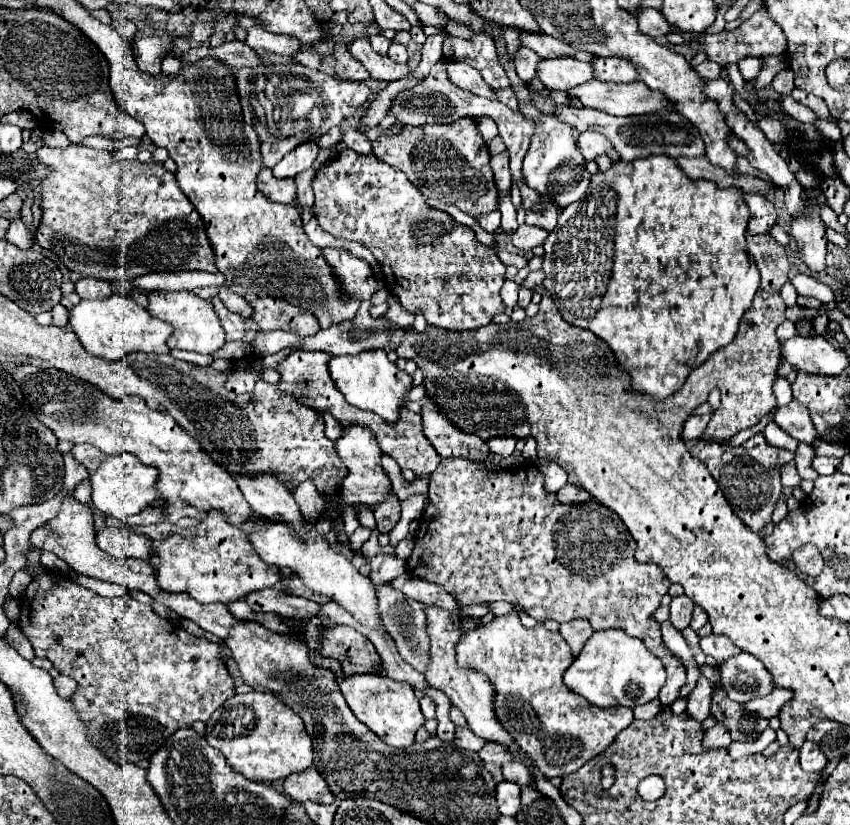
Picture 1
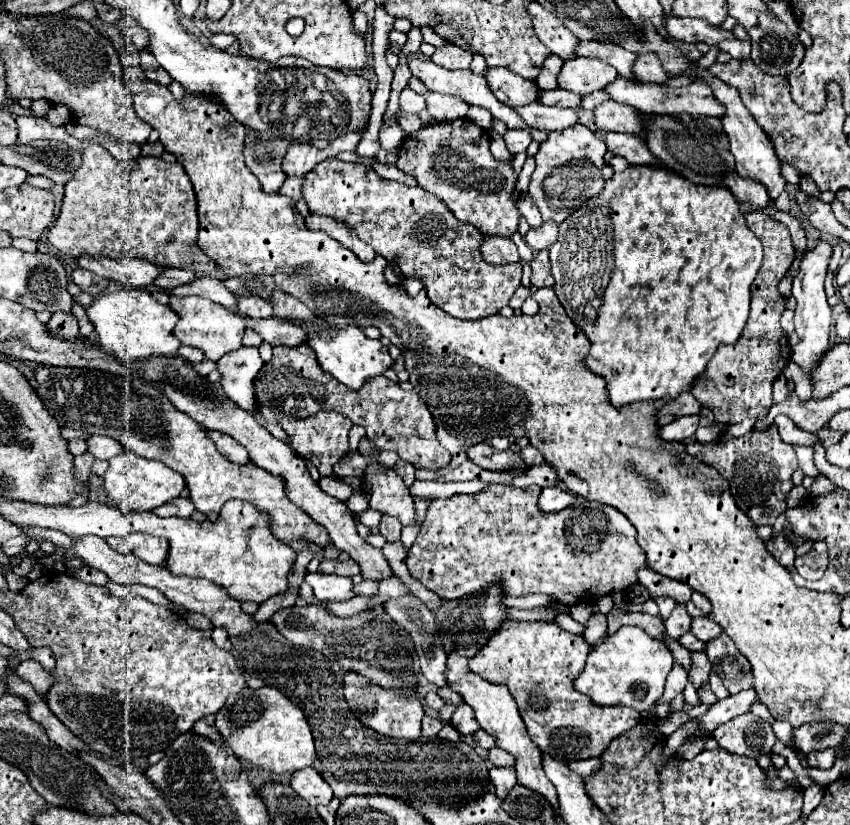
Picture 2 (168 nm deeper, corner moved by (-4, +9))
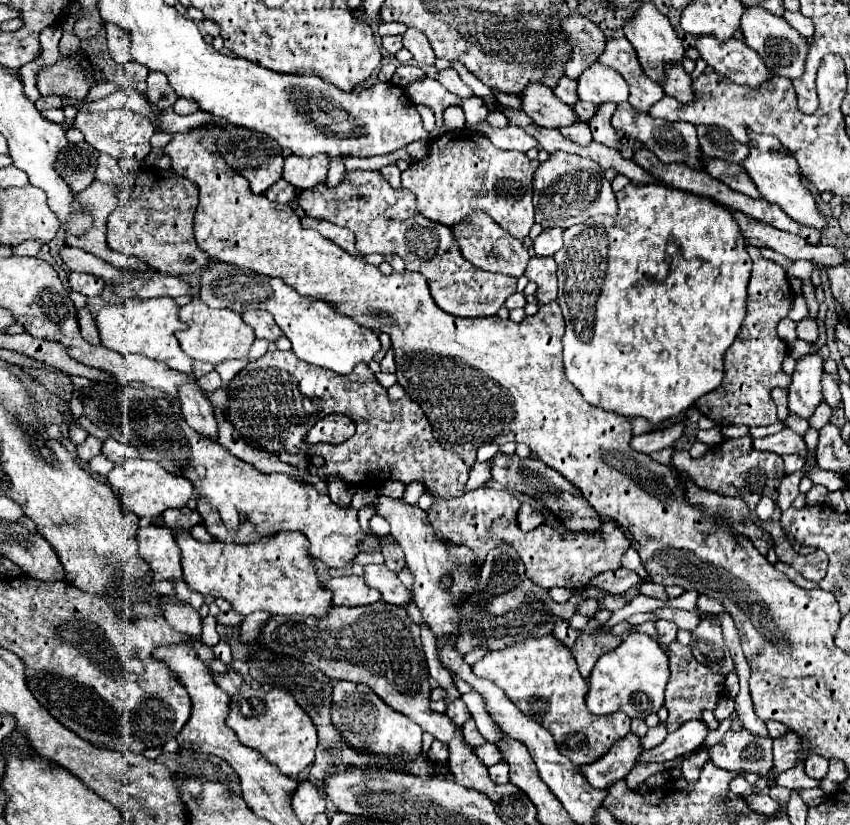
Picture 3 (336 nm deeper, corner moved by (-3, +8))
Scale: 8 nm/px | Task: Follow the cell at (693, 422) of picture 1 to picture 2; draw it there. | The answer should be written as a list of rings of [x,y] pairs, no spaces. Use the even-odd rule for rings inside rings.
[[[692,414],[692,416],[682,416],[666,426],[662,426],[660,430],[660,438],[664,440],[686,440],[690,436],[694,436],[696,428],[698,428],[698,422],[700,422],[700,416],[698,414]]]

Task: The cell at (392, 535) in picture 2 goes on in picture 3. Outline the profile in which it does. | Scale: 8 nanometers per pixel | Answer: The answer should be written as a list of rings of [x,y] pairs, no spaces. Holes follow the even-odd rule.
[[[383,537],[383,549],[381,549],[383,557],[385,557],[385,565],[393,571],[399,573],[405,567],[405,557],[403,551],[399,549],[399,545],[395,545],[393,537]]]

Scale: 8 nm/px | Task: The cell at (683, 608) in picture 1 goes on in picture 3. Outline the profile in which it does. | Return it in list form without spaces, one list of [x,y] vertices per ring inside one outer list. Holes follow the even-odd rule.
[[[655,621],[655,629],[657,629],[657,641],[661,645],[669,645],[671,641],[675,641],[677,627],[671,625],[671,621]]]

